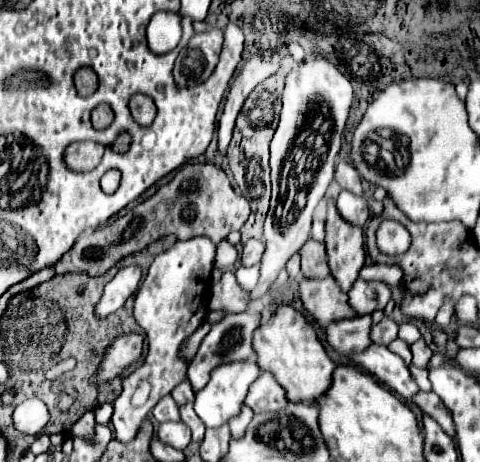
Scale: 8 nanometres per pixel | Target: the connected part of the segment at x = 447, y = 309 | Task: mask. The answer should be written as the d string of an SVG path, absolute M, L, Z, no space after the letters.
M449 299L444 300L442 307L436 315L436 323L438 323L441 330L443 330L449 324L453 314L454 304Z

